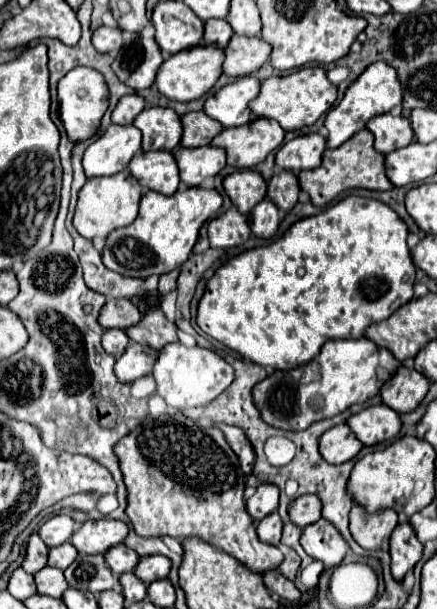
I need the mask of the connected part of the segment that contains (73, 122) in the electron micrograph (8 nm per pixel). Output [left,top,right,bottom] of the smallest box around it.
[59,67,107,141]

